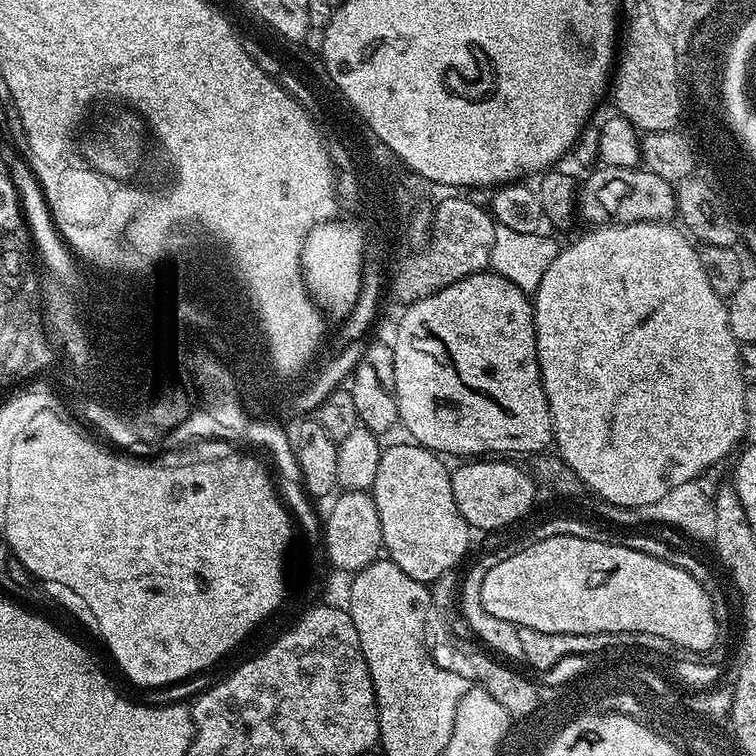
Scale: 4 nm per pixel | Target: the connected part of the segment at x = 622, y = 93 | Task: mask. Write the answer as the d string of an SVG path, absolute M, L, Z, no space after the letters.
M633 15L627 24L628 49L625 52L623 49L622 59L614 72L615 111L626 117L641 133L671 132L681 123L676 117L676 68L672 68L672 48L668 48L668 40L664 40L664 36L660 36L660 32L656 32L656 28L648 24L648 20L637 20Z

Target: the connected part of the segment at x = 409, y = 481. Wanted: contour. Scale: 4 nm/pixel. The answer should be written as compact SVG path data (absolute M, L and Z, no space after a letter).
M392 444L383 449L378 462L378 475L374 477L370 489L373 502L378 506L378 518L382 522L383 551L387 559L394 561L410 578L418 582L431 585L440 576L453 571L455 564L468 552L468 543L473 533L466 518L458 510L458 502L454 502L452 489L452 472L443 464L437 453L430 448L423 448L421 444Z

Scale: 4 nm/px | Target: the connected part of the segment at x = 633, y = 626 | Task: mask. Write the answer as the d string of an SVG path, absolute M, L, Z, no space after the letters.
M585 534L576 536L560 536L550 538L533 539L533 544L517 547L516 553L498 562L489 563L488 569L483 569L481 578L482 606L487 613L494 614L496 618L502 618L519 628L545 631L553 634L606 634L623 632L641 632L642 634L662 635L672 637L673 642L688 644L689 650L702 650L712 644L712 612L708 612L708 600L704 600L704 592L684 576L684 572L676 572L670 562L662 558L654 558L650 554L642 554L642 550L630 550L622 542L611 544L608 540L591 540Z

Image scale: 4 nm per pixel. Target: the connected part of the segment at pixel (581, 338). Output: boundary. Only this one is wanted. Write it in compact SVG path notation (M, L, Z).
M638 222L637 224L605 224L603 226L593 227L591 230L593 232L588 232L585 236L578 237L573 244L564 244L559 249L557 257L550 263L550 268L543 275L542 282L534 293L534 299L532 300L532 313L534 314L534 326L536 327L538 366L540 367L542 386L546 390L546 402L548 403L550 418L552 419L552 439L554 441L555 451L558 453L560 459L567 462L570 470L574 470L574 474L580 479L581 485L587 491L589 488L590 491L597 492L594 494L599 499L605 500L608 503L616 503L622 507L647 506L651 503L658 502L660 498L665 497L676 486L684 482L690 482L691 480L701 479L707 473L704 472L707 468L714 467L719 460L726 459L728 455L731 457L741 447L740 439L748 432L748 396L744 393L746 383L742 374L742 366L740 365L741 343L734 338L734 334L730 334L730 318L728 317L728 306L725 297L718 295L714 290L714 286L710 286L710 278L706 278L706 270L700 261L697 245L675 223L665 222L659 224L658 222Z

